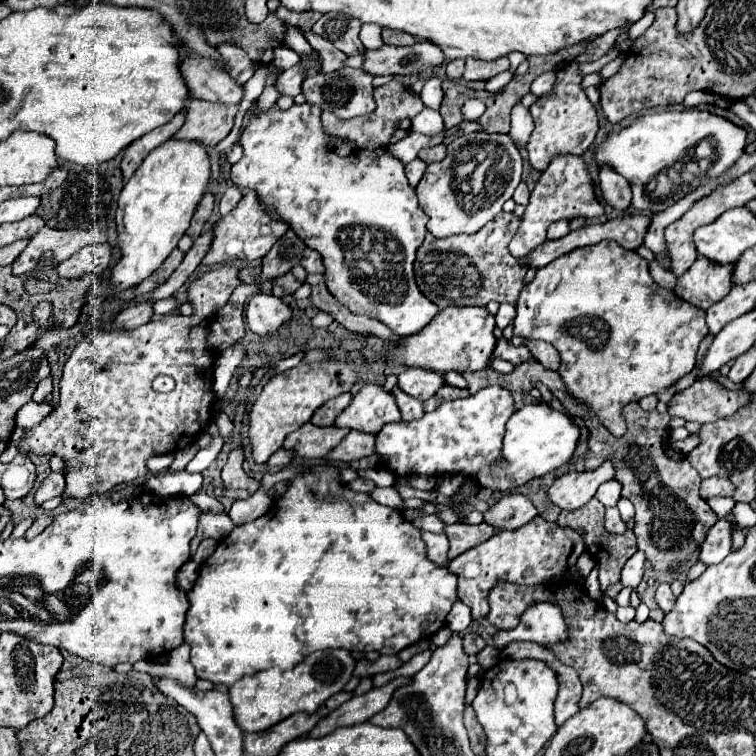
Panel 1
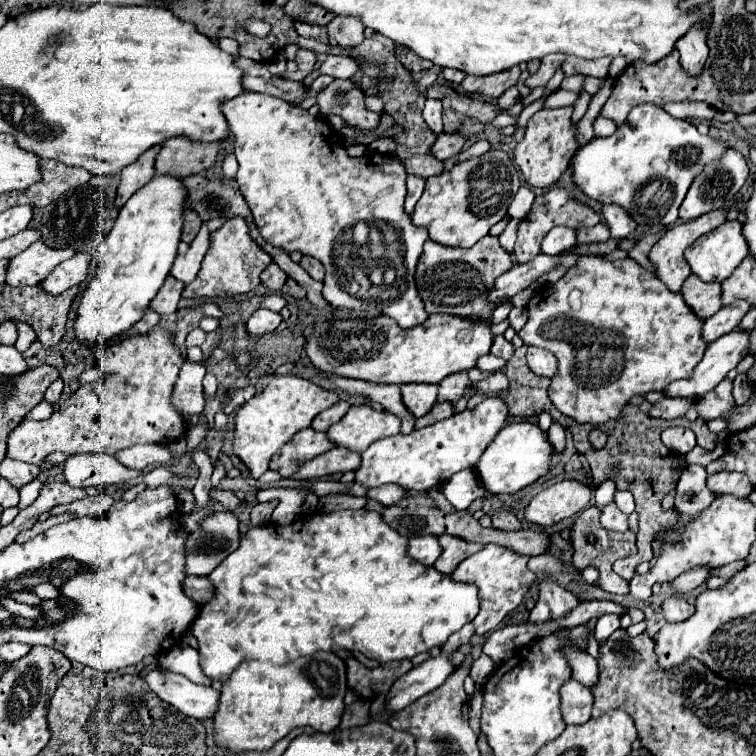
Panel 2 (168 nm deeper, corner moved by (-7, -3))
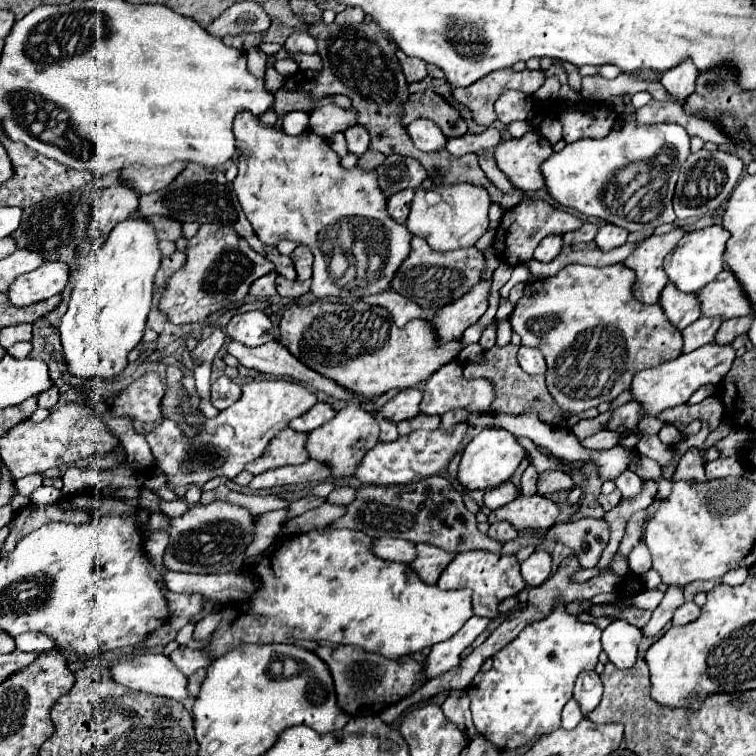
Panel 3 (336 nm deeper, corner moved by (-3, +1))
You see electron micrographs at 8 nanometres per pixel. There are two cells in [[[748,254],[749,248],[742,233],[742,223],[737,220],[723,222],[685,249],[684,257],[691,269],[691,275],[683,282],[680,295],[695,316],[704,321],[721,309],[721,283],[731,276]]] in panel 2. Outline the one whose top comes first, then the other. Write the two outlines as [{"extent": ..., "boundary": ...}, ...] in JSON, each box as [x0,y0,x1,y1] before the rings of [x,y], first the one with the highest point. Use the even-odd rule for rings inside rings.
[{"extent":[684,220,749,283],"boundary":[[[737,220],[725,221],[711,232],[700,236],[691,246],[685,249],[684,257],[689,264],[691,274],[698,276],[703,282],[722,283],[745,258],[749,248],[742,233],[742,223]]]},{"extent":[680,274,722,321],"boundary":[[[694,274],[685,279],[680,295],[695,316],[703,321],[714,316],[722,307],[721,283],[703,282]]]}]

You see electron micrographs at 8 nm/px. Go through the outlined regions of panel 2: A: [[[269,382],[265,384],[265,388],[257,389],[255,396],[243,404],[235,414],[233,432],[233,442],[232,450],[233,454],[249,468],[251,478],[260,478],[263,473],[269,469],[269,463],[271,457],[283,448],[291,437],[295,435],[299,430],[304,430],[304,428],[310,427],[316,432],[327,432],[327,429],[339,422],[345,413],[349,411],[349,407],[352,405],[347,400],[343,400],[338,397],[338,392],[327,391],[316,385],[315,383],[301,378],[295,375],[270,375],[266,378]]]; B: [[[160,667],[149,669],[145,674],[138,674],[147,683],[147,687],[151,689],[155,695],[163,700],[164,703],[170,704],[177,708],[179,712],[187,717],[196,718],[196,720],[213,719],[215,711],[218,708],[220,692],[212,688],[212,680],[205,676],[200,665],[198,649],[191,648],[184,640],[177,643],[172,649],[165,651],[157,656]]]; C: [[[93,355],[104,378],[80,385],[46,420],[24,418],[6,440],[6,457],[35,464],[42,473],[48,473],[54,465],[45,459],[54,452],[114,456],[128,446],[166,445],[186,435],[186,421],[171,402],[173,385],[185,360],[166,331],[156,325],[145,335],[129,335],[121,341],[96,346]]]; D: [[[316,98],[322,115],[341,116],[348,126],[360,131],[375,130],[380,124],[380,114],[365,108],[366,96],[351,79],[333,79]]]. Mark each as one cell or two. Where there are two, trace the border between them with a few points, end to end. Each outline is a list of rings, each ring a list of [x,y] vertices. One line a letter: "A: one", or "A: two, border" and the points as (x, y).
A: two, border (339, 400), (324, 409), (310, 423), (310, 426)
B: two, border (159, 667), (171, 669), (188, 677), (195, 683), (209, 686)
C: one
D: one

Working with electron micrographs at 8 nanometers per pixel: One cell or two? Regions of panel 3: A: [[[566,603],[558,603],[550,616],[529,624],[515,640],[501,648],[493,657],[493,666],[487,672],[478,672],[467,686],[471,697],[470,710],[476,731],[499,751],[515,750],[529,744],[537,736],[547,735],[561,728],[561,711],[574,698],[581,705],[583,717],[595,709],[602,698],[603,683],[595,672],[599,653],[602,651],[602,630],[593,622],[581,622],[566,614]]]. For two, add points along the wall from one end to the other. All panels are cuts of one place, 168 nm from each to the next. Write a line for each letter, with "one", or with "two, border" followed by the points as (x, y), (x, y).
A: two, border (593, 669), (584, 669), (576, 677), (572, 696)

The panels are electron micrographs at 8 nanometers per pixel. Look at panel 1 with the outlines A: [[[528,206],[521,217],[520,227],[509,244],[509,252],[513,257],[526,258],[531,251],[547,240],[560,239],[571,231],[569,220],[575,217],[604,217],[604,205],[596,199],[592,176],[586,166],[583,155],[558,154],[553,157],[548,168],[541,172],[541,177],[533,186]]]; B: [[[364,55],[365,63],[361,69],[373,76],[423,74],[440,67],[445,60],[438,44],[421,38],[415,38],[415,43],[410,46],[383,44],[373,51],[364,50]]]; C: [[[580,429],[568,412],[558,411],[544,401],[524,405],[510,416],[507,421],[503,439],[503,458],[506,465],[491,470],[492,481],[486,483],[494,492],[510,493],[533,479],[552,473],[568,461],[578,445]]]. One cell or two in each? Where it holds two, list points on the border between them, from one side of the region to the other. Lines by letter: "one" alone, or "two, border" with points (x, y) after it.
A: two, border (568, 220), (566, 218), (556, 220), (546, 231), (547, 239)
B: one
C: one

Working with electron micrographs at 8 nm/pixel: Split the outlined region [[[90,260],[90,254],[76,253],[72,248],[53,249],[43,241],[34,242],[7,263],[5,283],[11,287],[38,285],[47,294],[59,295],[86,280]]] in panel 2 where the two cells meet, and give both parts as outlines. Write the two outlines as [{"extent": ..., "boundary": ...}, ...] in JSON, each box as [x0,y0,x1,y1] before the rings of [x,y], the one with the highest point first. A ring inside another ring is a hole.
[{"extent":[5,241,75,287],"boundary":[[[43,241],[34,242],[7,263],[5,283],[11,287],[39,285],[57,265],[75,253],[72,248],[53,249]]]},{"extent":[39,253,91,295],"boundary":[[[75,253],[72,258],[64,260],[44,280],[39,282],[39,288],[51,295],[59,295],[73,286],[78,286],[87,278],[91,255]]]}]

